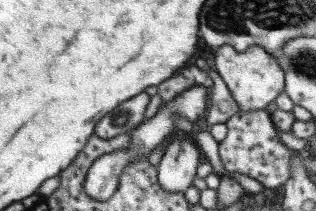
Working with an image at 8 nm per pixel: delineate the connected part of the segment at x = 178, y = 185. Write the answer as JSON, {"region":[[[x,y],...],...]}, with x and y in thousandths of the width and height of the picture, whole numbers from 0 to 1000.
{"region":[[[557,645],[516,720],[500,782],[500,844],[516,891],[538,910],[598,900],[623,839],[636,706],[611,668]]]}

